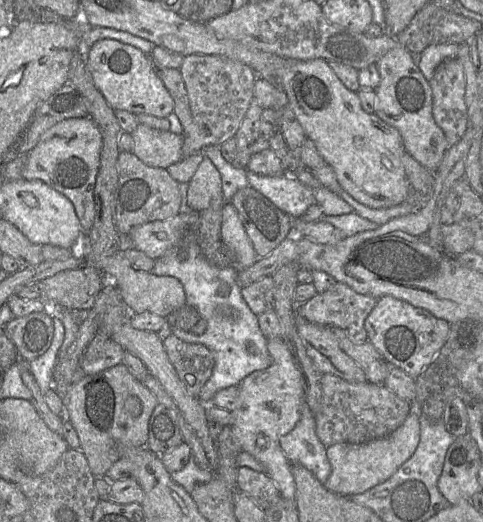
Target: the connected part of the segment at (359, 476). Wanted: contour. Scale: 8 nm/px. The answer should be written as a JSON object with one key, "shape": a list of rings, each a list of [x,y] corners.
{"shape":[[[413,409],[404,423],[385,438],[364,444],[339,443],[327,448],[331,474],[325,483],[328,490],[351,497],[363,494],[389,479],[414,454],[420,440],[419,410]]]}

